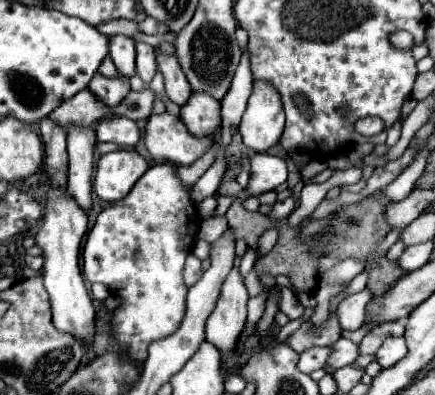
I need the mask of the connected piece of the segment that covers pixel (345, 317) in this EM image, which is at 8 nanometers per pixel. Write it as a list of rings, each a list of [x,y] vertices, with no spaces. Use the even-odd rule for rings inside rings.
[[[361,290],[359,294],[345,298],[337,308],[339,326],[343,330],[357,330],[365,322],[365,304],[369,300],[371,300],[369,290]]]

